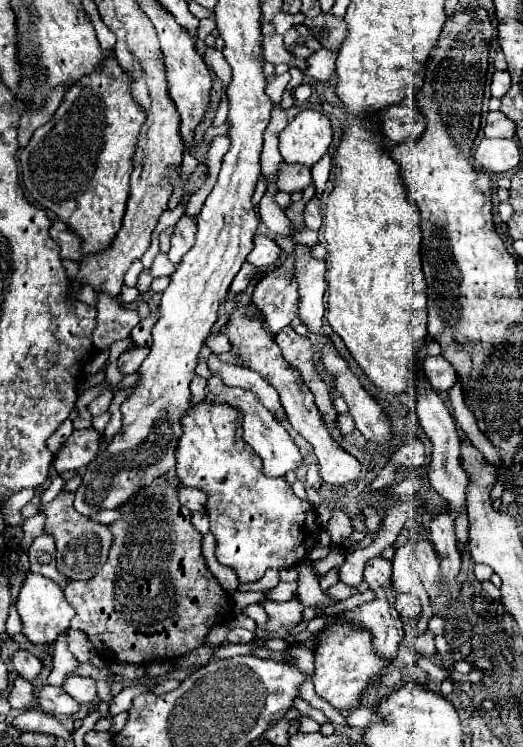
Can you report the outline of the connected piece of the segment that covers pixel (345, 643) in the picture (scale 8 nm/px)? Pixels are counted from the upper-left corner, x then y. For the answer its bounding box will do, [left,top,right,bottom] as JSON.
[314,618,382,710]

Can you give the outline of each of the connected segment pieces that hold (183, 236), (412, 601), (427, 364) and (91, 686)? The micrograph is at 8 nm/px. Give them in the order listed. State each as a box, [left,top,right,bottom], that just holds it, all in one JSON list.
[[168,216,196,266],[396,592,422,618],[422,356,458,392],[62,676,96,704]]

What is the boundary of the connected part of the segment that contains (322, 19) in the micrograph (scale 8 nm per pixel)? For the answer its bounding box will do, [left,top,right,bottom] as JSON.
[304,12,346,52]

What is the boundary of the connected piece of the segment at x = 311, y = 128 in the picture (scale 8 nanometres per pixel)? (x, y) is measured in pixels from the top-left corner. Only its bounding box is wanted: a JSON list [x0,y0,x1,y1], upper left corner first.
[280,110,332,166]

